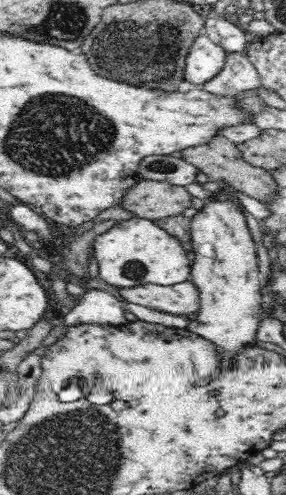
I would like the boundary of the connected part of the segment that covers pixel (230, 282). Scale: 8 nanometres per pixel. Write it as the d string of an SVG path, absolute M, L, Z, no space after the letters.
M218 192L220 193L220 200L210 200L207 201L204 208L196 215L193 216L191 219L191 225L192 225L192 244L194 247L195 252L195 259L194 264L191 266L191 277L192 281L196 283L196 286L198 287L199 293L200 293L200 302L201 307L200 310L195 313L195 315L189 320L187 330L192 332L193 334L196 334L197 336L200 336L204 341L208 341L208 344L212 345L212 348L214 348L214 353L216 353L216 363L218 363L218 366L215 367L215 372L212 372L212 378L208 378L206 381L206 384L216 384L217 380L220 380L220 378L224 377L227 373L232 372L232 370L237 368L237 365L239 364L239 359L251 348L255 347L259 338L259 331L261 330L261 324L264 319L264 310L266 309L266 306L264 306L264 296L262 294L262 283L260 278L260 271L259 271L259 252L257 251L257 246L255 243L255 240L253 239L253 236L251 235L251 232L249 231L249 228L247 227L247 221L242 216L242 213L235 207L233 204L231 204L231 200L229 200L230 196L226 192Z

